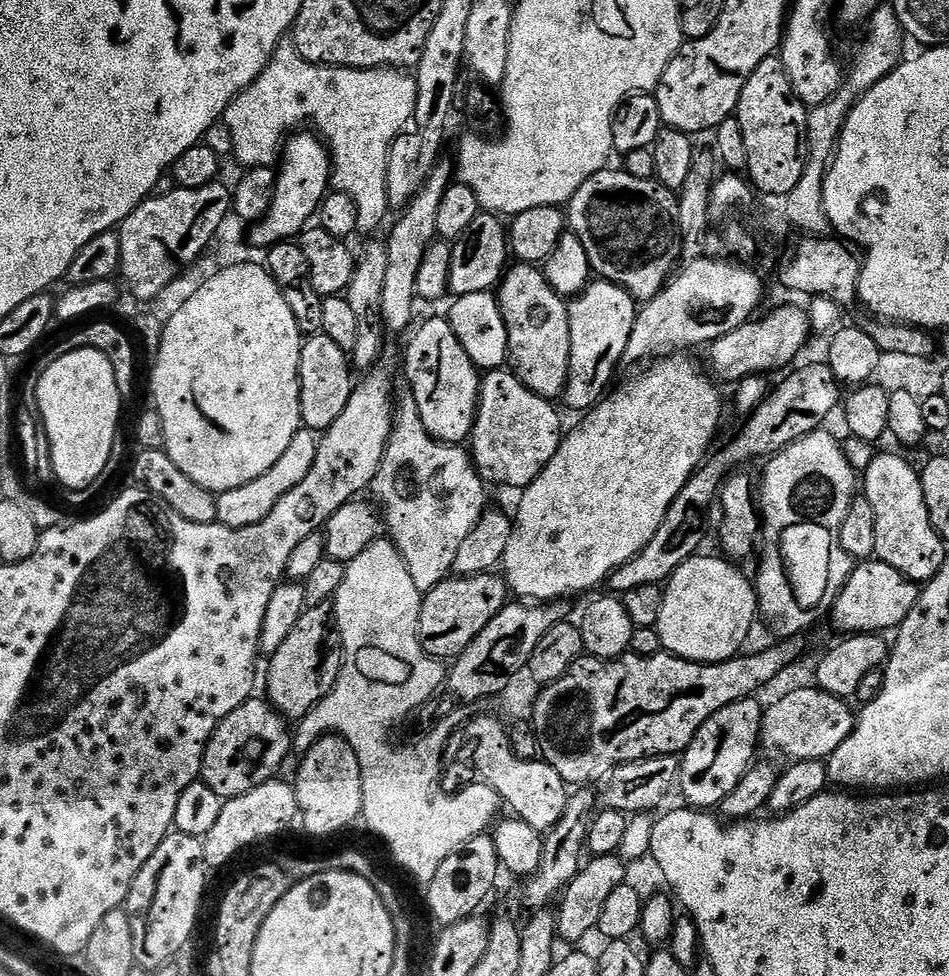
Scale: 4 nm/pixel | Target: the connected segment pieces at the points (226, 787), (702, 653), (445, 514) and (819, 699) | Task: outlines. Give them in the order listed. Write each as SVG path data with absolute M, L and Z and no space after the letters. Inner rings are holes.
M253 698L238 706L238 710L234 710L214 730L204 751L202 783L210 786L221 800L232 800L273 779L283 766L288 751L291 753L293 748L294 740L284 717L267 699Z
M697 554L690 557L666 582L662 614L656 623L656 632L660 636L660 646L665 653L678 656L682 660L692 660L695 664L720 664L741 655L744 643L756 624L760 612L760 602L756 599L756 586L739 572L731 559Z
M405 404L401 412L399 409L395 413L392 437L388 439L380 469L372 482L370 492L371 495L376 495L375 503L382 513L382 524L386 529L387 539L391 540L392 545L402 554L410 570L410 578L414 578L414 586L418 586L418 590L423 594L434 590L434 586L443 584L453 575L454 558L458 558L462 542L470 538L470 530L478 526L489 504L488 496L484 493L486 481L472 463L471 455L463 447L436 440L428 433L426 426L422 426L422 418L415 404ZM396 464L402 464L404 472L396 472Z
M818 686L812 688L796 688L793 692L785 694L781 700L764 708L764 725L760 728L760 738L763 747L772 752L781 752L789 756L789 761L797 760L823 760L850 738L856 726L857 717L847 699L831 696L823 692Z

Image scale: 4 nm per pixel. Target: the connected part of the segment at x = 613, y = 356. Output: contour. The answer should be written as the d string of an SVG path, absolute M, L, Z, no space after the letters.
M597 279L595 282L589 283L588 287L575 297L568 304L568 321L570 322L570 370L568 371L568 385L564 388L564 394L562 397L563 403L568 403L574 411L580 412L579 414L587 413L589 410L596 407L601 400L604 399L606 393L609 391L610 385L608 383L612 380L612 375L616 372L616 367L621 367L624 359L624 351L626 350L626 342L630 342L630 334L634 330L634 322L636 321L636 314L638 311L638 301L628 293L624 288L618 287L616 284L612 284L608 280Z

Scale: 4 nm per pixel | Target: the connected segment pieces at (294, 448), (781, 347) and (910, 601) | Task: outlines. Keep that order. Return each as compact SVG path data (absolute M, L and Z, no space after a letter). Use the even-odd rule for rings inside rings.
M301 430L294 434L294 442L290 442L286 454L282 454L282 458L278 458L278 462L274 462L274 466L270 466L266 474L254 478L254 482L246 482L246 486L238 486L217 495L219 523L228 528L245 528L262 522L262 518L266 518L272 513L274 506L278 506L280 499L290 494L290 490L294 490L294 486L298 486L298 482L302 482L306 474L310 474L310 466L314 466L317 454L318 436L315 431Z
M784 306L759 320L756 318L748 321L738 330L730 330L730 334L712 341L707 352L709 351L708 356L712 359L711 375L717 381L725 380L731 386L736 386L742 378L768 374L764 372L784 367L787 369L797 363L796 355L803 350L804 343L812 334L809 313L803 307L800 309L796 306Z
M875 558L855 565L846 586L836 599L836 607L830 613L844 634L884 634L887 628L899 629L900 623L914 610L921 589L907 580L894 566L886 566Z

